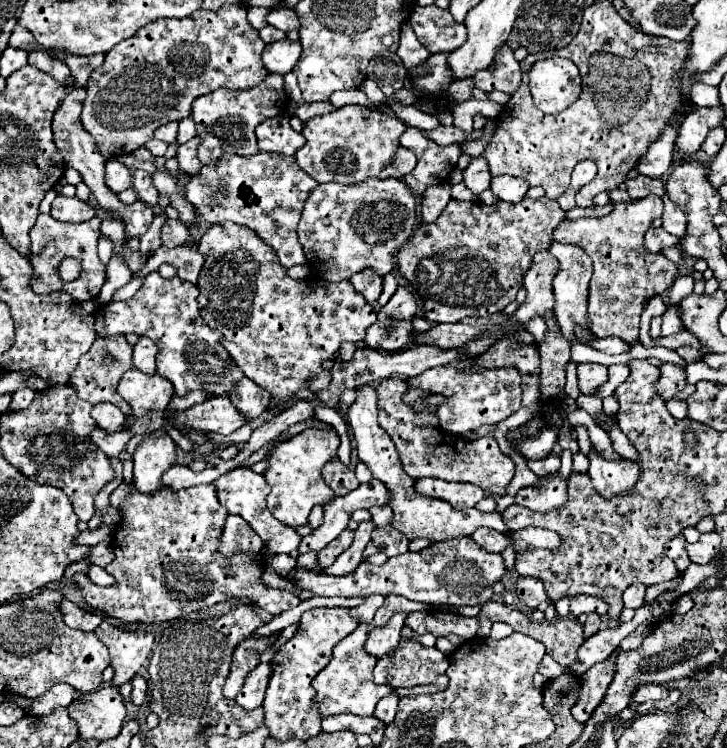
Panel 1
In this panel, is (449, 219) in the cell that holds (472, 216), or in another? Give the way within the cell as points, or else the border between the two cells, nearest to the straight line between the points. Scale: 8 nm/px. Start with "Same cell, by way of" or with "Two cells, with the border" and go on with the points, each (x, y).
Same cell, by way of (460, 217)

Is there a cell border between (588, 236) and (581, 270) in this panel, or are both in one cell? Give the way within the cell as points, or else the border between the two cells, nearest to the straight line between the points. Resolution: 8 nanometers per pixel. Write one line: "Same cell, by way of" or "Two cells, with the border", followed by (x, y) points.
Two cells, with the border (552, 240), (561, 244), (581, 247), (582, 251), (587, 253), (592, 262), (593, 273), (588, 295), (590, 331)

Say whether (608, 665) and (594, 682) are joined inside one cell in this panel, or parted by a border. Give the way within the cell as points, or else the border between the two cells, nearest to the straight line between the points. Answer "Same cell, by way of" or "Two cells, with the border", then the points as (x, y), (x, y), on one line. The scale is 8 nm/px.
Same cell, by way of (598, 671)

